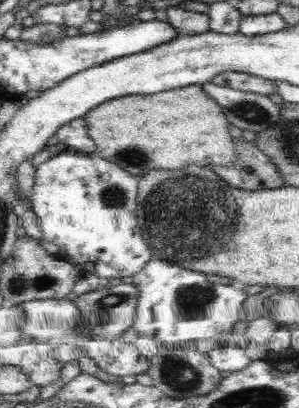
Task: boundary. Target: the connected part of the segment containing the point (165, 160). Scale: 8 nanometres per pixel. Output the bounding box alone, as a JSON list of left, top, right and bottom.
[84,85,235,180]

